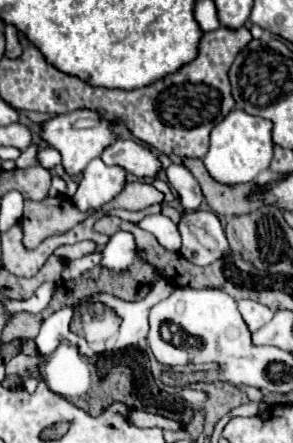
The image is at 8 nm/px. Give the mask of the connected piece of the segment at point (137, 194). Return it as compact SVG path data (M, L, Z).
M132 182L122 188L122 192L112 198L108 204L102 206L104 212L112 208L122 208L122 210L144 210L152 204L160 204L164 200L164 194L158 192L152 184L146 182Z

